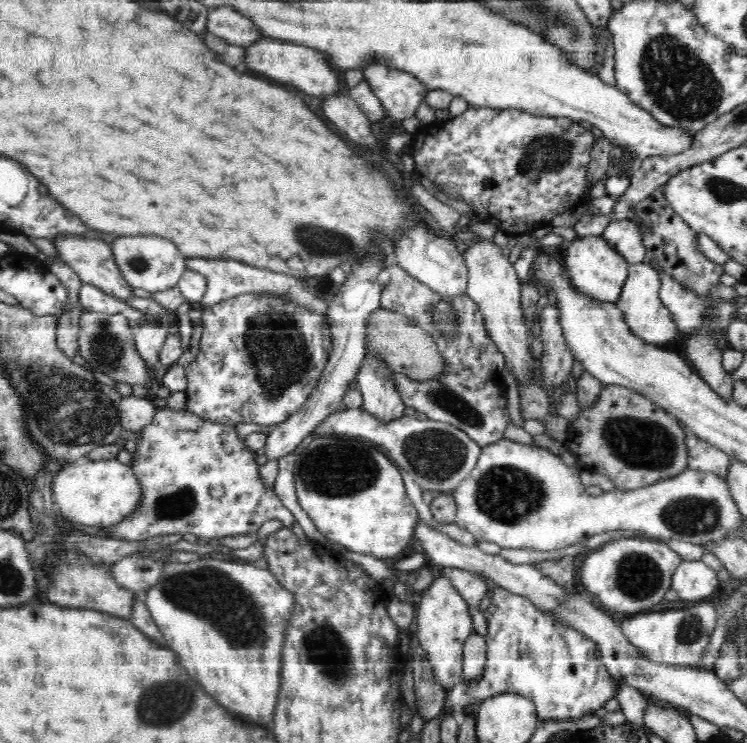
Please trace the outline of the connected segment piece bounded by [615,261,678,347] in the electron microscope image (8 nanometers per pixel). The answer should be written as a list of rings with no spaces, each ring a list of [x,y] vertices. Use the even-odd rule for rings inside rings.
[[[650,262],[629,263],[629,273],[622,292],[615,302],[624,315],[624,320],[632,334],[641,338],[645,343],[663,346],[676,336],[677,326],[673,321],[672,313],[664,306],[659,297],[661,287],[661,274]]]

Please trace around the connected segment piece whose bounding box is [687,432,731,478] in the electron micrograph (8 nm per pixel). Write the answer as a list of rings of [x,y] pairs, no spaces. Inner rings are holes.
[[[688,432],[687,448],[690,452],[688,469],[702,470],[716,473],[718,477],[725,478],[731,459],[716,447]]]

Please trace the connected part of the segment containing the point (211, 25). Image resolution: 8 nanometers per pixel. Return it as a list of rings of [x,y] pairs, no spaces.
[[[220,5],[208,11],[207,31],[230,45],[244,48],[252,47],[260,40],[266,39],[247,16],[230,5]]]

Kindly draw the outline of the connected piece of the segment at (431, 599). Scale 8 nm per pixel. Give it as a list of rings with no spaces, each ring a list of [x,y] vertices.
[[[439,577],[424,590],[416,612],[419,646],[425,650],[433,676],[446,690],[451,689],[463,677],[463,648],[472,634],[472,617],[467,602],[446,577]]]

